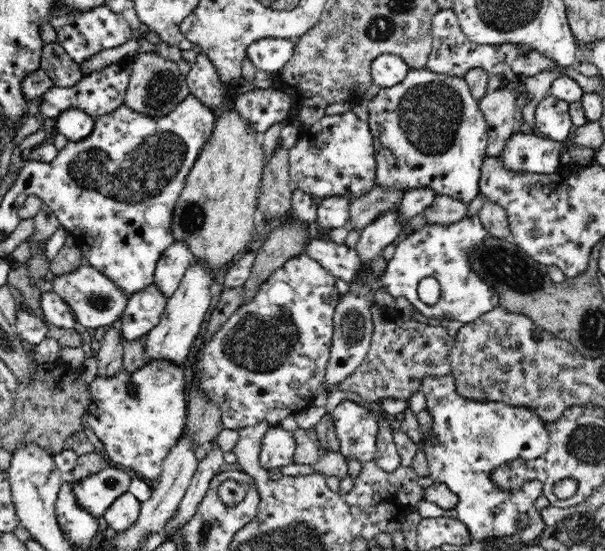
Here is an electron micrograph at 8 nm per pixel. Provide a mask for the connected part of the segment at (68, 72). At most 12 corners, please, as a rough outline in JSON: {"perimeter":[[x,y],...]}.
{"perimeter":[[57,41],[44,42],[39,64],[53,87],[84,77]]}

